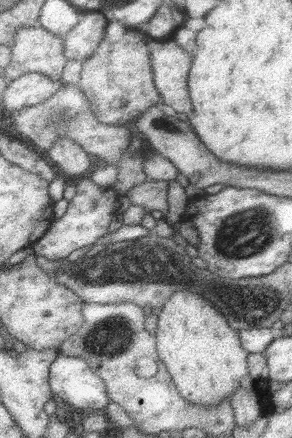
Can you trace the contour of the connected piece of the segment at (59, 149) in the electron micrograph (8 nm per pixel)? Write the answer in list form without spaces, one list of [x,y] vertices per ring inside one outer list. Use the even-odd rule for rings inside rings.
[[[58,137],[44,155],[56,171],[62,171],[68,177],[82,175],[84,171],[90,169],[92,163],[90,157],[68,137]]]

